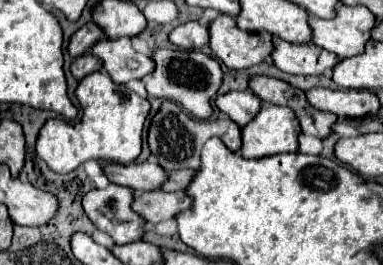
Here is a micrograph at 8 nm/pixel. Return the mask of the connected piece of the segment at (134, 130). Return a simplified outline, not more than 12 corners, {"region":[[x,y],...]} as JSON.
{"region":[[106,72],[76,88],[80,122],[48,120],[36,154],[58,174],[134,162],[150,102]]}

